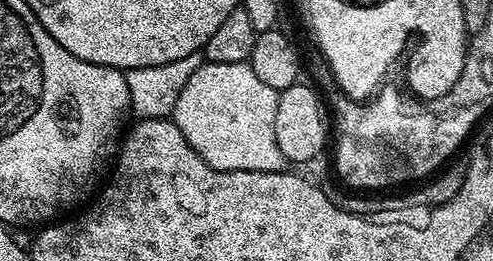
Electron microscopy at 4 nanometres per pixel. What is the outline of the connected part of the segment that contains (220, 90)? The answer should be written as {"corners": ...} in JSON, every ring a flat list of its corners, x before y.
{"corners":[[203,63,201,68,196,70,196,74,192,74,192,78,188,78,188,86,184,86,184,90,180,94,180,102,176,102,174,107,173,122,182,132,184,138,192,146,192,150,196,150,196,154,200,154,200,158,204,158,204,162,208,162,208,166,212,166,221,172,235,172,236,170,248,170,249,172,285,172,288,168,288,162,284,158,284,154,280,154,280,150,276,146,276,106,278,105,279,89,267,86,265,82,260,82,260,78,256,78,256,70,252,70,249,63,244,64,211,64]]}

